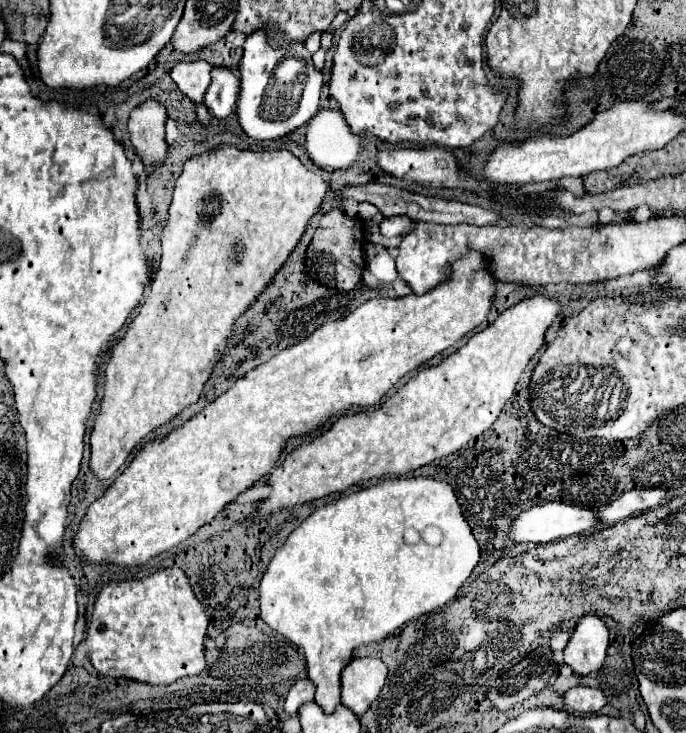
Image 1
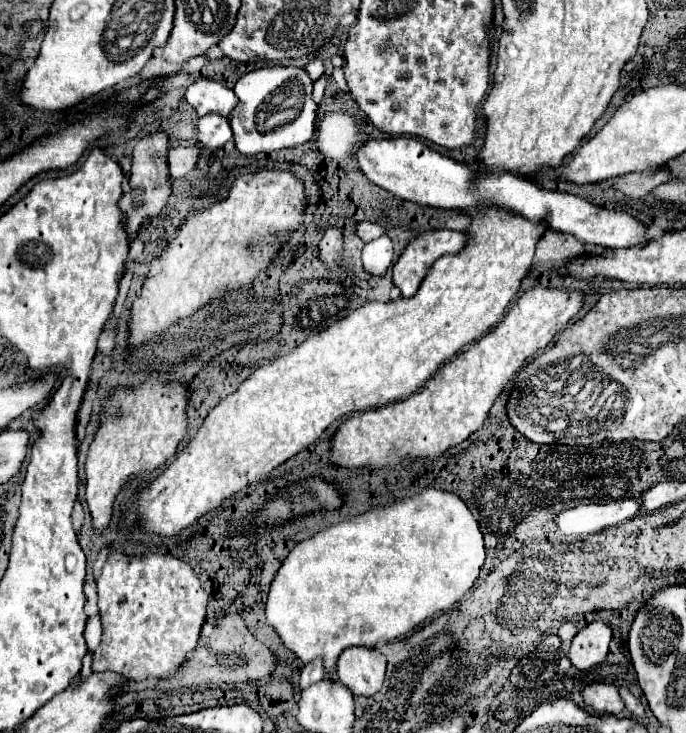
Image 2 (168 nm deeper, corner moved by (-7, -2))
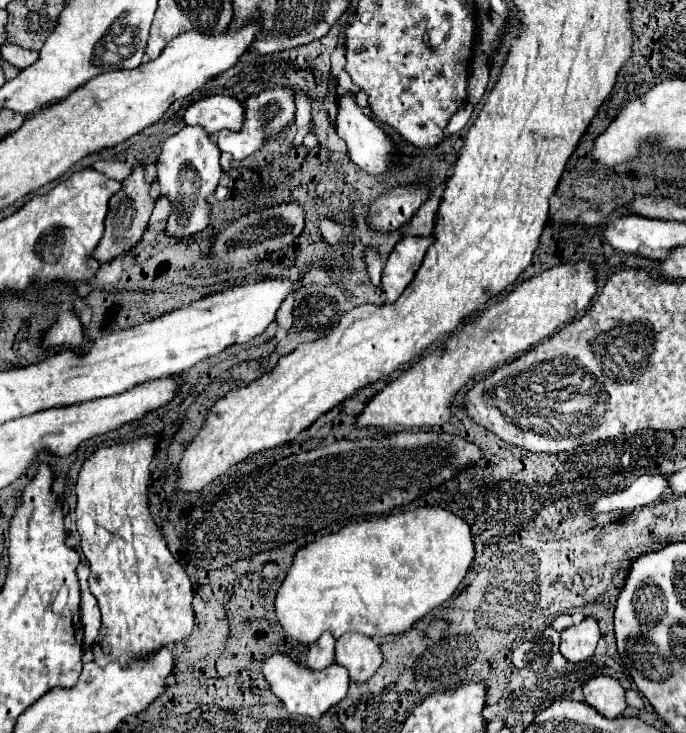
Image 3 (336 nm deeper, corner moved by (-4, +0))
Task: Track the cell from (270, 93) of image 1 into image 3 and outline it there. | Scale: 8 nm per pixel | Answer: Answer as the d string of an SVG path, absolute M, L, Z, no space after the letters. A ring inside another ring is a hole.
M269 88L259 96L253 96L245 102L245 124L241 132L221 130L215 138L221 152L229 152L233 160L245 160L255 150L259 150L265 144L265 138L279 134L281 130L287 130L293 124L295 118L295 100L293 92L289 88Z

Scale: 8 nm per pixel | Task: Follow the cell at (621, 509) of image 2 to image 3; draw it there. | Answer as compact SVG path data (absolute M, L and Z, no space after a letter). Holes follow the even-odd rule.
M663 474L639 476L629 488L601 496L591 506L591 510L597 514L611 512L611 510L625 510L625 508L633 510L633 508L641 508L641 506L649 506L649 504L659 502L667 492L669 492L667 476L663 476Z

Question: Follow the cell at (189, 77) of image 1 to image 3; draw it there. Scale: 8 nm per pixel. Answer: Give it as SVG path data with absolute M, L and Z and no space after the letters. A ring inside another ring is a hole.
M217 94L191 104L185 110L183 122L187 126L201 126L209 134L215 134L223 128L239 132L243 126L243 116L245 116L245 106L239 100Z

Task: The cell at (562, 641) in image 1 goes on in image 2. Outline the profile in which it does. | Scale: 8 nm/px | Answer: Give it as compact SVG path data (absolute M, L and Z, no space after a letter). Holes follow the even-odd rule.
M564 622L560 628L558 628L558 636L560 636L560 640L562 640L562 646L564 646L564 650L570 646L570 642L572 642L572 638L578 634L578 628L574 626L574 622Z

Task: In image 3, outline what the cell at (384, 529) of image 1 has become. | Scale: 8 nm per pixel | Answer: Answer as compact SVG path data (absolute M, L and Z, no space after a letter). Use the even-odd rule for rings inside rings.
M437 506L349 524L337 534L323 536L321 540L297 550L289 574L277 592L275 614L285 634L303 644L315 642L325 630L329 630L333 638L339 638L347 630L355 630L365 636L403 634L419 618L453 596L465 578L473 556L469 524Z

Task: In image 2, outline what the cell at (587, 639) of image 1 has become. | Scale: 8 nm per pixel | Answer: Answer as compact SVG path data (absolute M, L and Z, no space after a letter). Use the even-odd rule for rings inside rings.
M590 622L574 636L568 650L568 658L578 670L588 670L604 662L604 658L610 652L608 650L610 642L612 642L612 628L604 622Z

